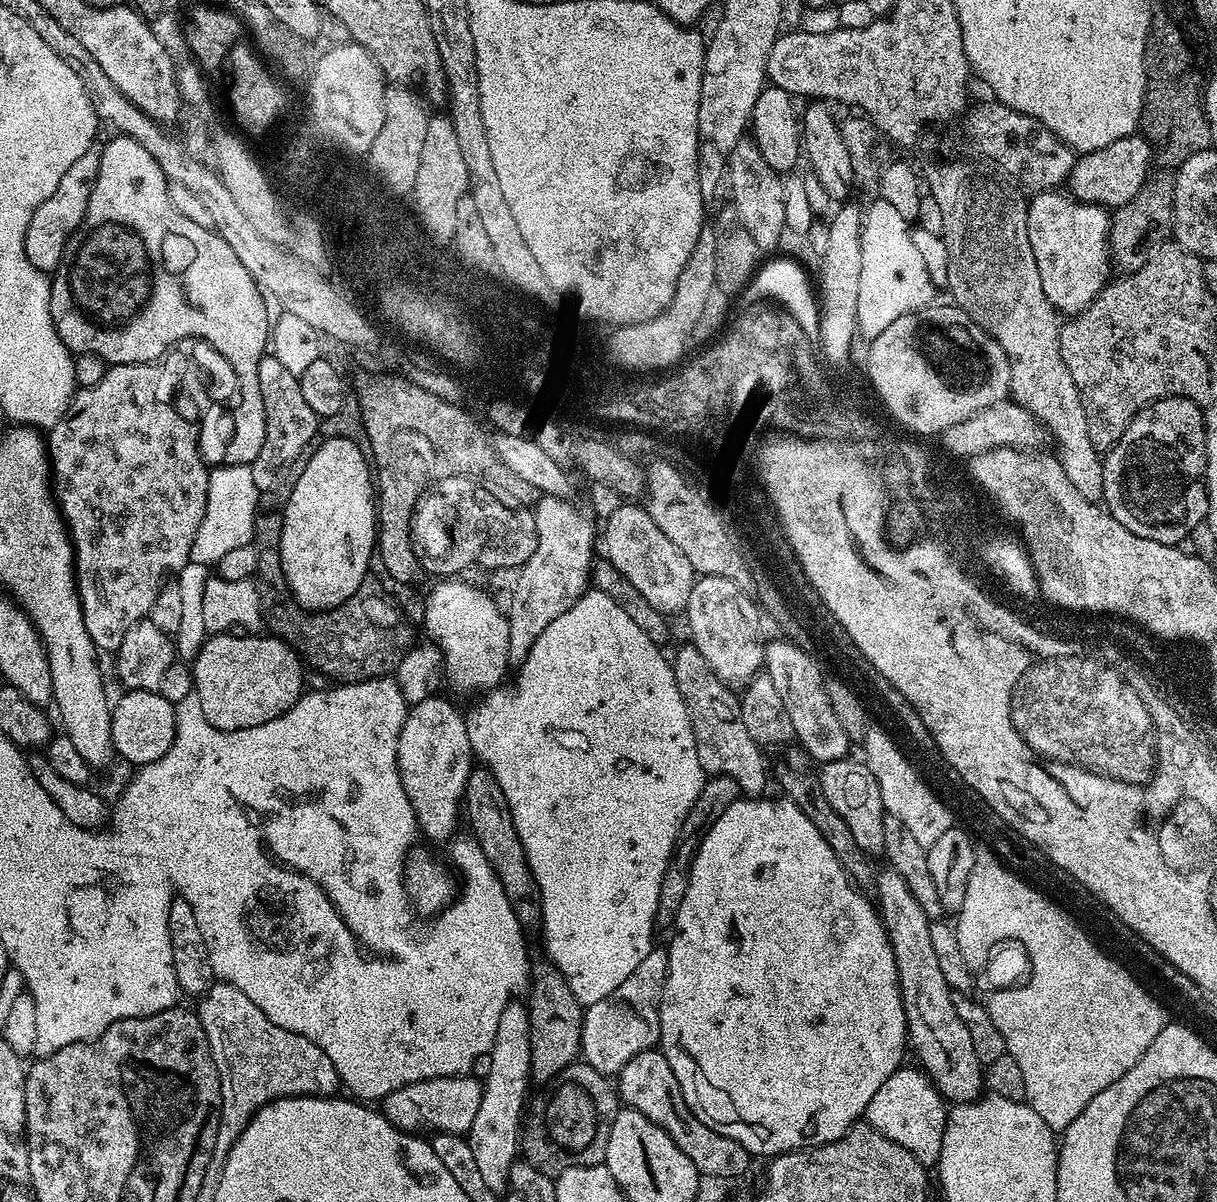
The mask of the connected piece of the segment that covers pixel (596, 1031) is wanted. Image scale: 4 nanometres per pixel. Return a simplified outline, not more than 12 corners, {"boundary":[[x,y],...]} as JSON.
{"boundary":[[667,951],[587,1005],[580,1056],[615,1077],[659,1045]]}

